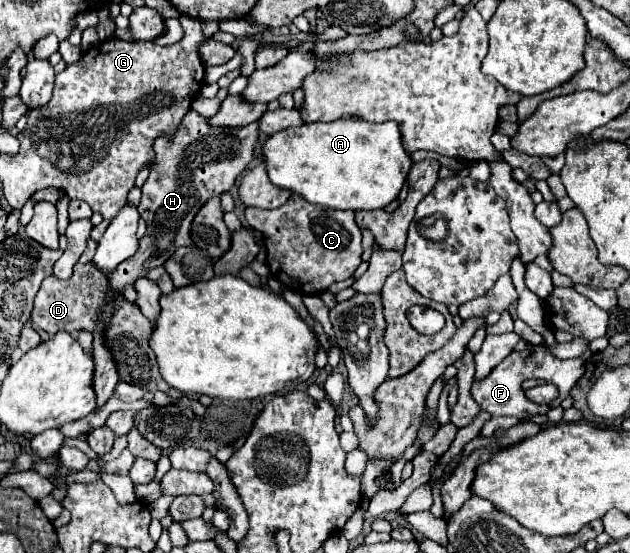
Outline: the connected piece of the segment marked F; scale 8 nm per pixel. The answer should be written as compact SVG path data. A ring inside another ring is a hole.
M528 344L521 353L513 351L511 355L507 355L485 379L475 379L469 393L483 407L483 411L487 411L491 417L509 415L509 417L517 417L519 421L527 421L527 417L545 415L549 409L559 407L561 401L575 387L577 379L581 377L583 365L585 365L585 359L581 359L581 357L577 357L577 359L557 359L544 345ZM523 375L525 375L525 379L545 379L545 381L555 383L559 387L559 397L551 405L537 405L533 401L529 401L521 391Z

